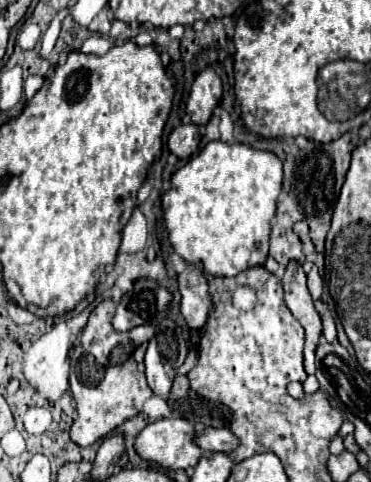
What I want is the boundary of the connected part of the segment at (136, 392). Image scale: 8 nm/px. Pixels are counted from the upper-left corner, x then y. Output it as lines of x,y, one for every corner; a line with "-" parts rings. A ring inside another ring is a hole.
95,317
89,325
83,329
83,339
85,343
91,341
91,347
85,349
83,345
77,349
77,359
71,363
71,393
77,403
77,419
73,421
71,427
71,441
75,441
81,447
93,445
99,439
107,437
107,433
115,431
123,421
135,417
143,403
153,395
147,381
145,373
137,369
137,363
133,359
133,351
143,343
149,341
151,335
155,335
157,327
153,325
141,325
133,327
131,331
117,333
111,325
111,317
-
93,335
93,339
89,339
-
95,349
101,349
99,357
95,355

